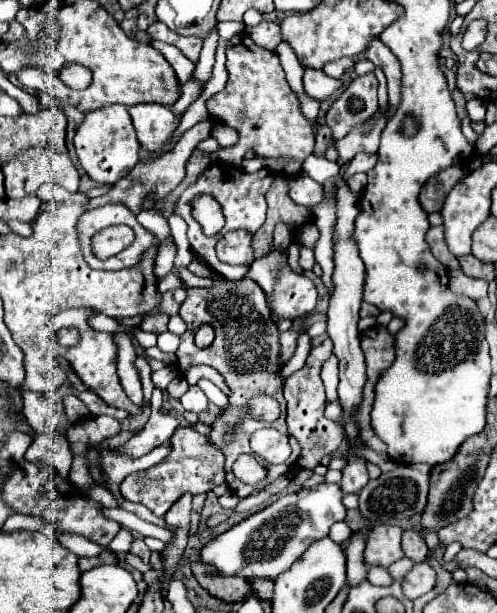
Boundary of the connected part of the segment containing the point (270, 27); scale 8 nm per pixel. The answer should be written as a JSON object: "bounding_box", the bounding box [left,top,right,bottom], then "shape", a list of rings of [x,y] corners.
{"bounding_box":[245,19,281,51],"shape":[[[263,19],[257,27],[247,27],[245,33],[255,41],[255,45],[265,47],[265,49],[271,49],[271,51],[275,51],[275,47],[277,47],[279,41],[281,41],[279,25],[273,23],[273,21],[267,21],[267,19]]]}

